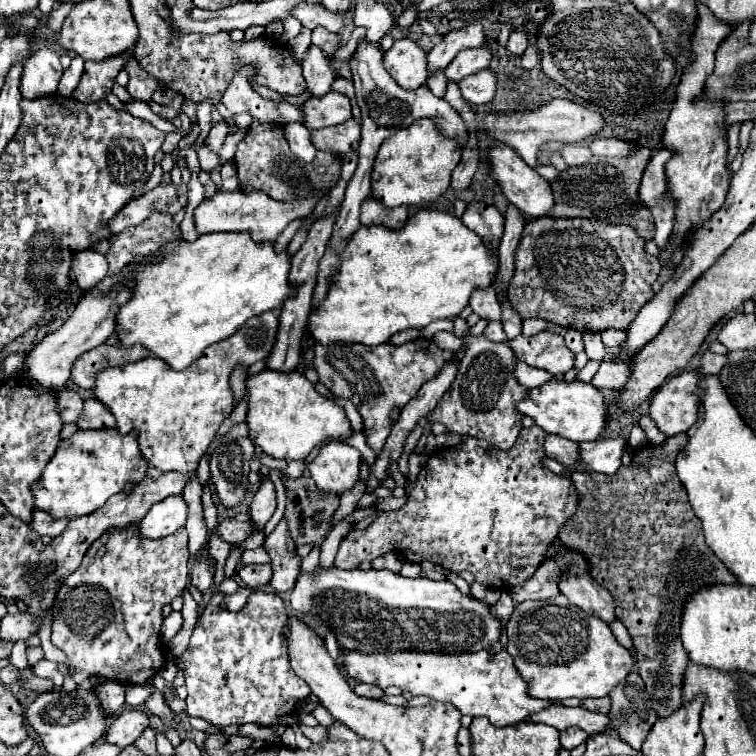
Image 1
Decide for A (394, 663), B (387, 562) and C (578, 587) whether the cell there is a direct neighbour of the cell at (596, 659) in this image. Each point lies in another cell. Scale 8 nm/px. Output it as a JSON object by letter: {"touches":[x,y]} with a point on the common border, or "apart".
{"A":{"touches":[525,680]},"B":"apart","C":{"touches":[582,610]}}

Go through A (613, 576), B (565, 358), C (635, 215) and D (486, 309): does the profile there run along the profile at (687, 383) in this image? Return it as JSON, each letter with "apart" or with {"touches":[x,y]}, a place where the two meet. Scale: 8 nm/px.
{"A":{"touches":[676,434]},"B":"apart","C":"apart","D":"apart"}

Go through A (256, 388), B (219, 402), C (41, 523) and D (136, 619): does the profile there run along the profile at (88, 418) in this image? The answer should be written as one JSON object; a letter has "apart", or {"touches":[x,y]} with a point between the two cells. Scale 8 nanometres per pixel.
{"A":"apart","B":{"touches":[106,409]},"C":"apart","D":"apart"}

